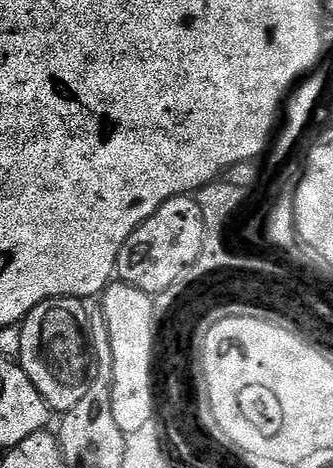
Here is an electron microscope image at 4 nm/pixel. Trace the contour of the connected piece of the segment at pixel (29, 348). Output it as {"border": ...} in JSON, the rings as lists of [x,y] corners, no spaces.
{"border":[[[56,296],[40,302],[31,310],[20,327],[20,354],[17,363],[28,374],[32,386],[40,390],[51,413],[65,414],[88,394],[95,378],[95,354],[90,338],[90,312],[81,299]]]}

